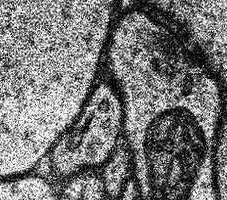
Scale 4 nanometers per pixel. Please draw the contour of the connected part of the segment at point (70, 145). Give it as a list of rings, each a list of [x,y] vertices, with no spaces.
[[[110,82],[95,84],[92,94],[88,94],[88,102],[84,102],[84,110],[80,110],[80,118],[76,118],[68,134],[64,134],[64,138],[52,146],[48,157],[49,167],[54,167],[59,178],[67,178],[83,170],[98,170],[108,161],[109,155],[119,148],[123,122],[124,106],[117,88]]]

